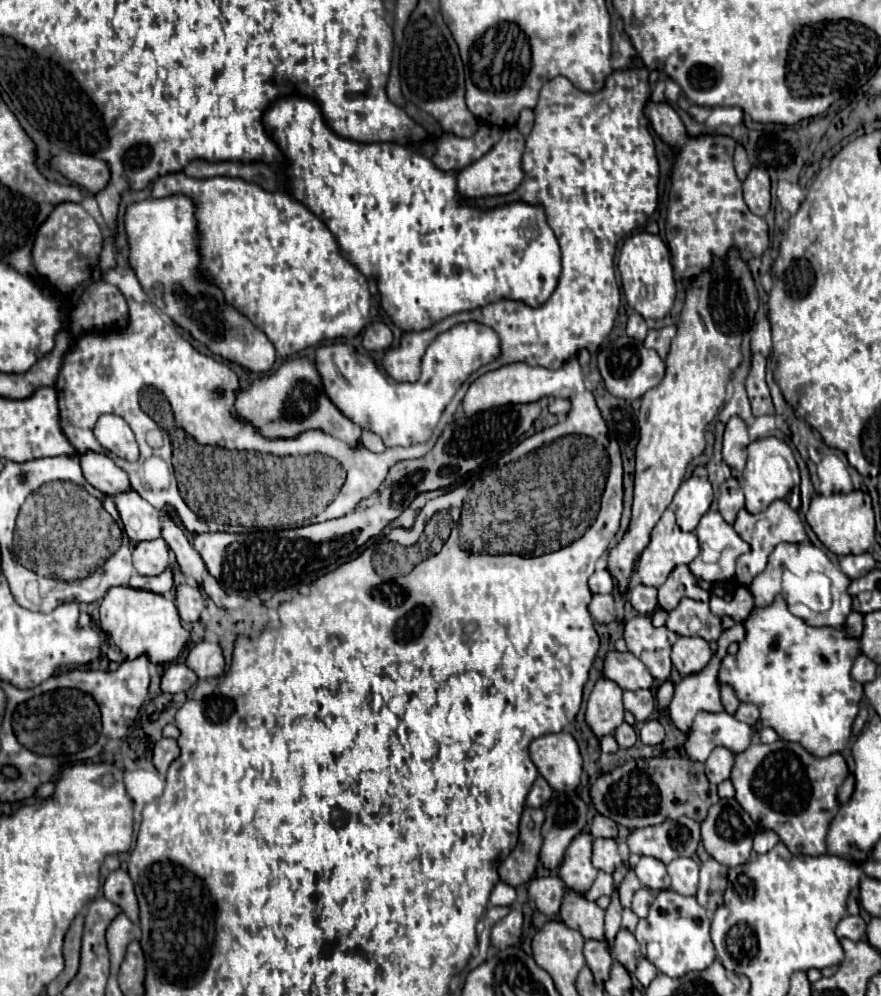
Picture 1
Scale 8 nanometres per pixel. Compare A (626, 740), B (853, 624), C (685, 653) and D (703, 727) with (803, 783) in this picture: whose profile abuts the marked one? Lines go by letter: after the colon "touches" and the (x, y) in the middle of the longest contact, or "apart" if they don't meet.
A: apart
B: apart
C: apart
D: touches (745, 748)

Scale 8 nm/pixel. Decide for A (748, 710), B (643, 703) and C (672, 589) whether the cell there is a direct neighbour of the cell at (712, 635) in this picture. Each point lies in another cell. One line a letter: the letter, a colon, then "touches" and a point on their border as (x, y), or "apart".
A: apart
B: apart
C: touches (691, 599)

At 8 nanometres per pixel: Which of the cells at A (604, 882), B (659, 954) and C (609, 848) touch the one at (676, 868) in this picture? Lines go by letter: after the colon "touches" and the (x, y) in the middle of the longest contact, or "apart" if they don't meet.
A: apart
B: touches (681, 893)
C: apart

